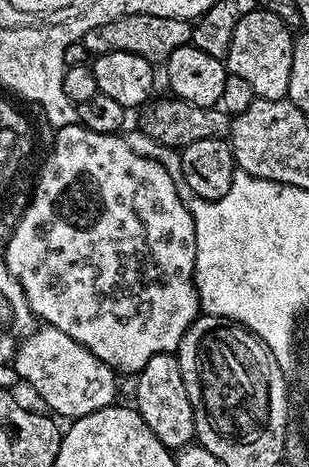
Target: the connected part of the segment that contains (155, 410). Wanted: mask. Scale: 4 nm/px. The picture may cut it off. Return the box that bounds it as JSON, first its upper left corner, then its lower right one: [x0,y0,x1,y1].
[133,354,195,449]

